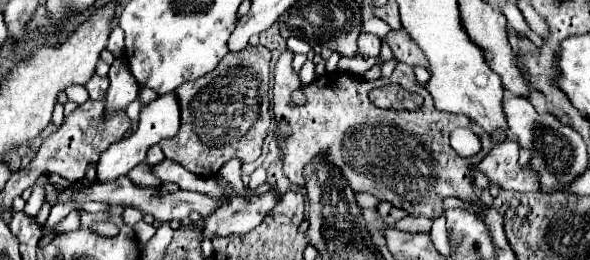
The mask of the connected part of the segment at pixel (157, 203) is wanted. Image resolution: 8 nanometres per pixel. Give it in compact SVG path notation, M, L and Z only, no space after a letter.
M117 177L115 181L107 181L107 183L93 183L87 189L75 191L75 189L65 189L63 193L55 193L53 185L47 183L45 185L47 191L47 201L57 203L57 201L77 201L77 203L85 203L85 201L101 201L107 205L121 205L121 207L135 207L139 209L143 215L149 213L153 215L157 221L173 221L173 219L185 219L189 217L189 213L197 211L201 217L209 215L209 211L213 211L213 207L219 207L219 201L213 201L205 195L193 193L193 191L177 191L177 193L159 193L155 187L139 187L135 183L131 183L127 177Z

